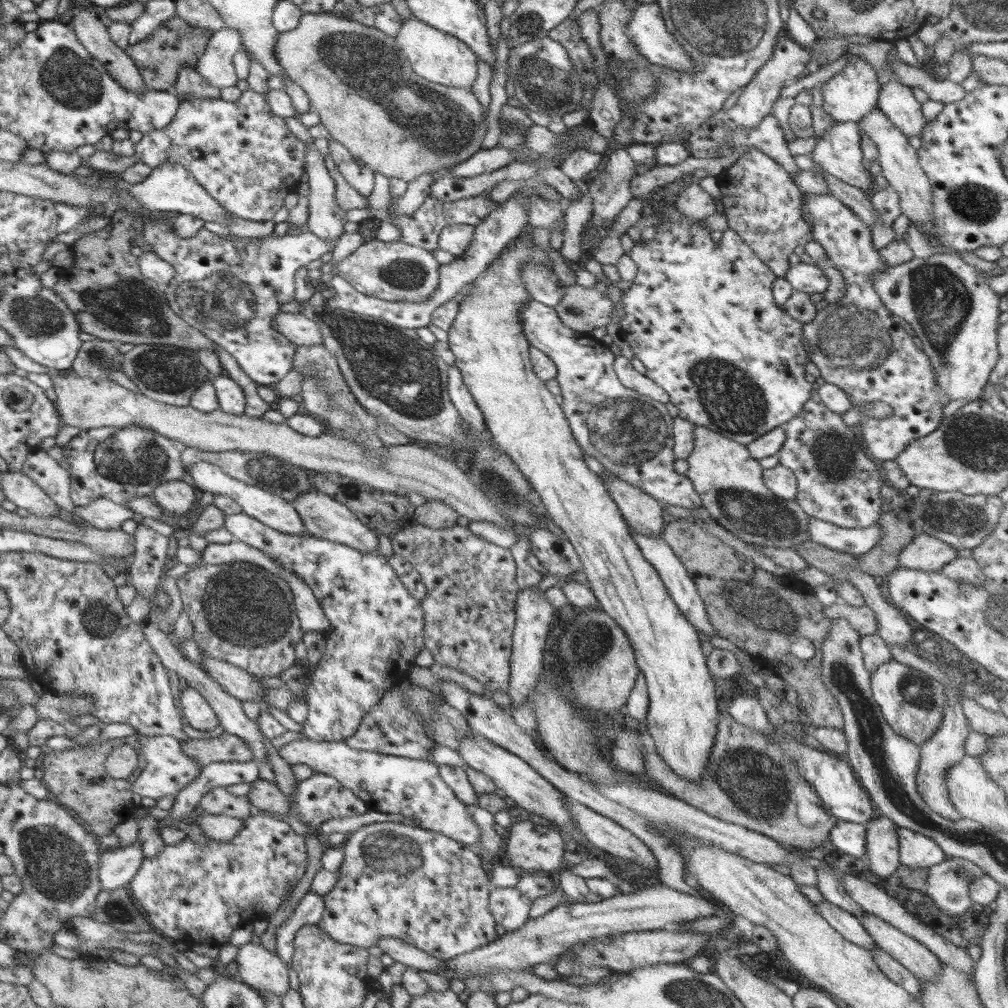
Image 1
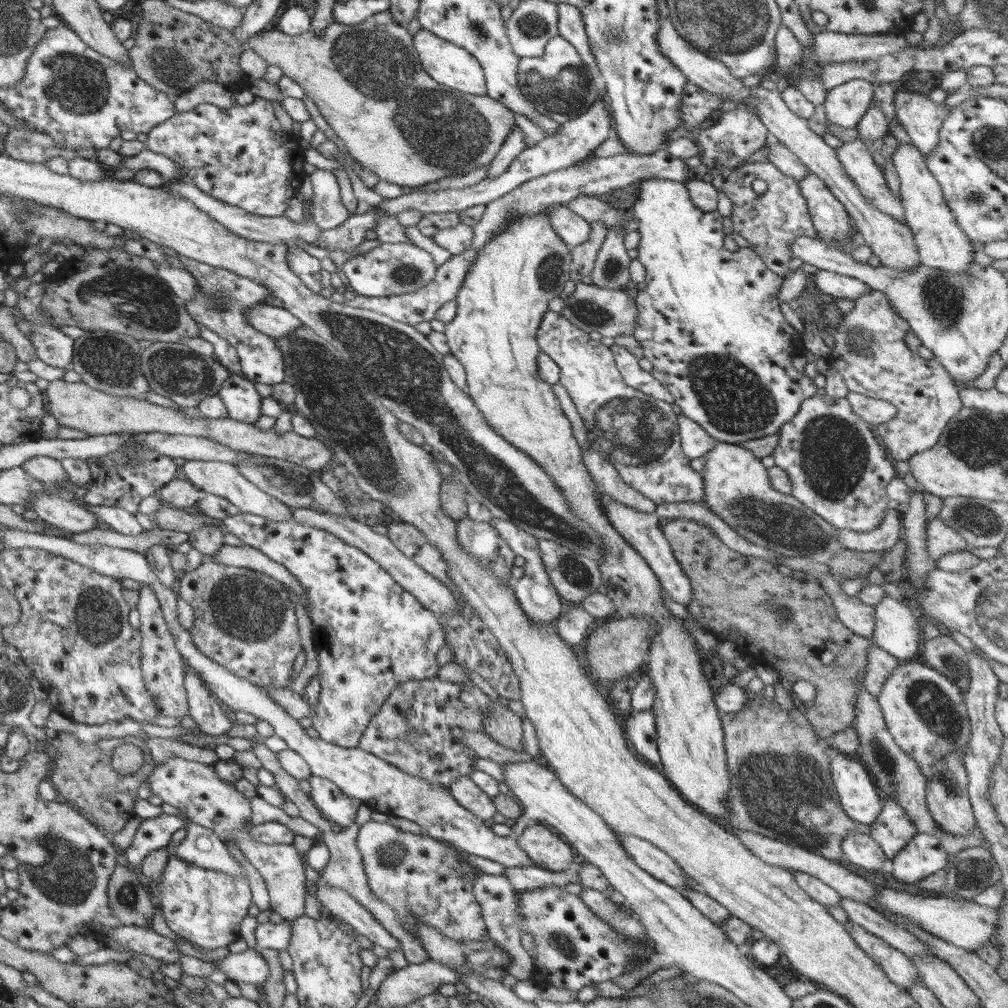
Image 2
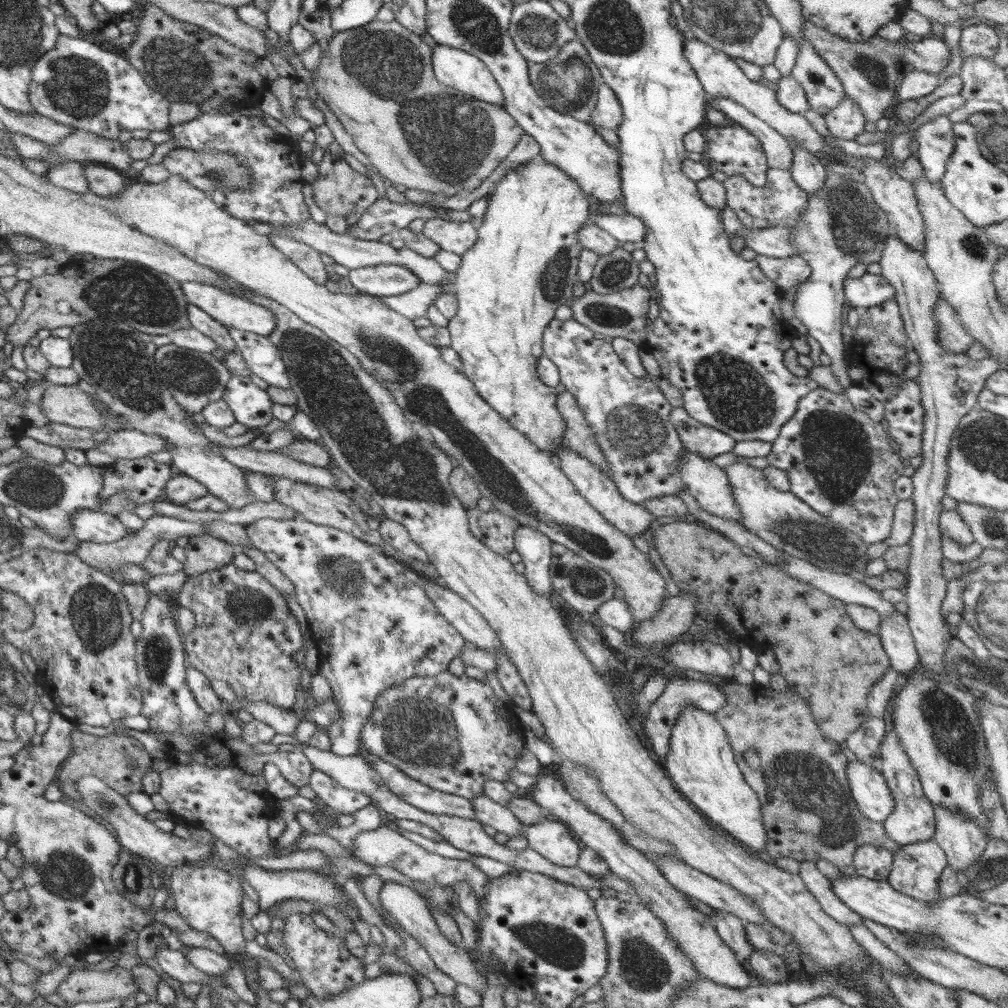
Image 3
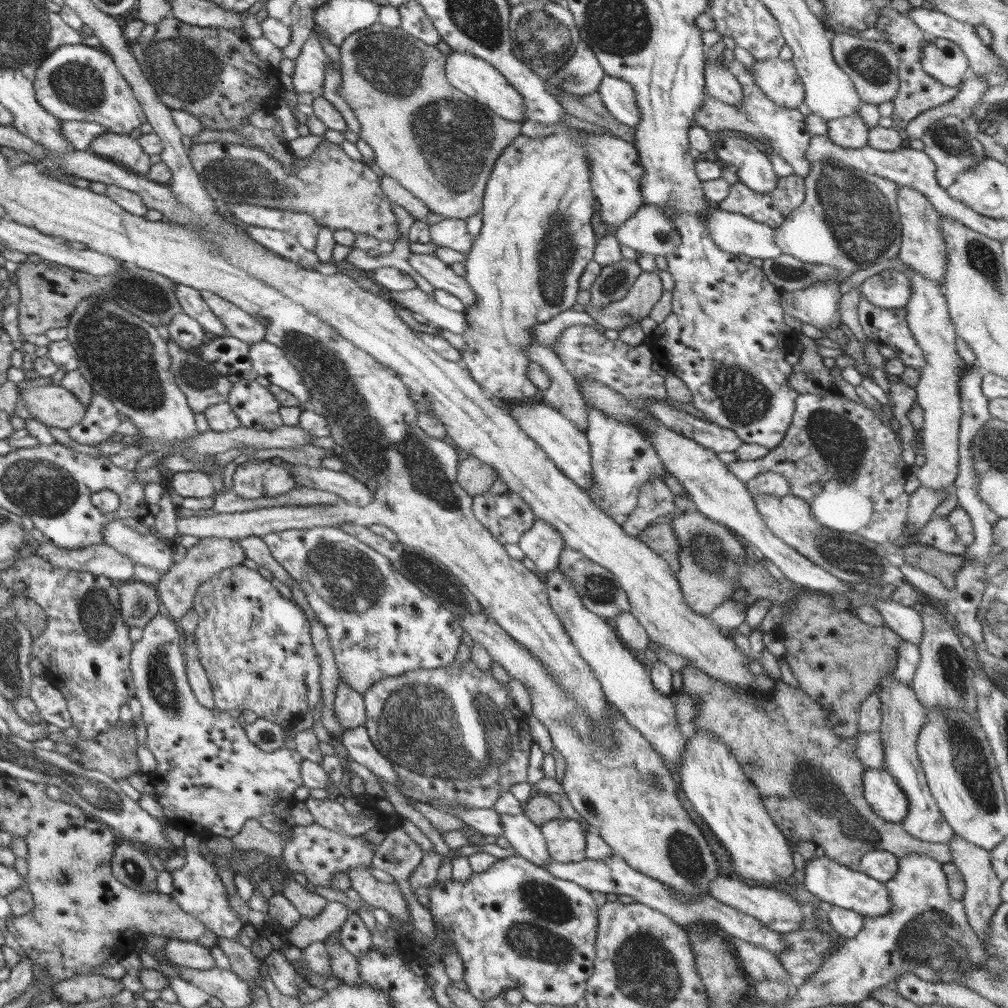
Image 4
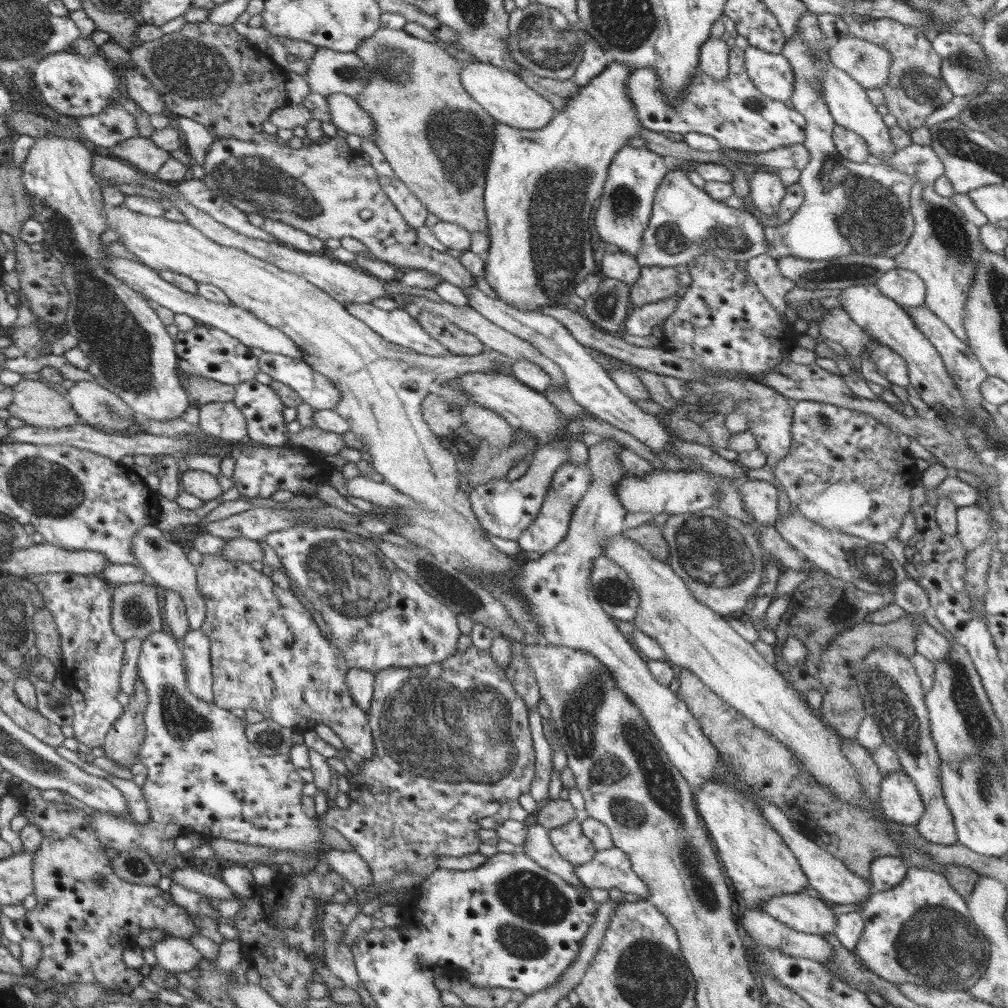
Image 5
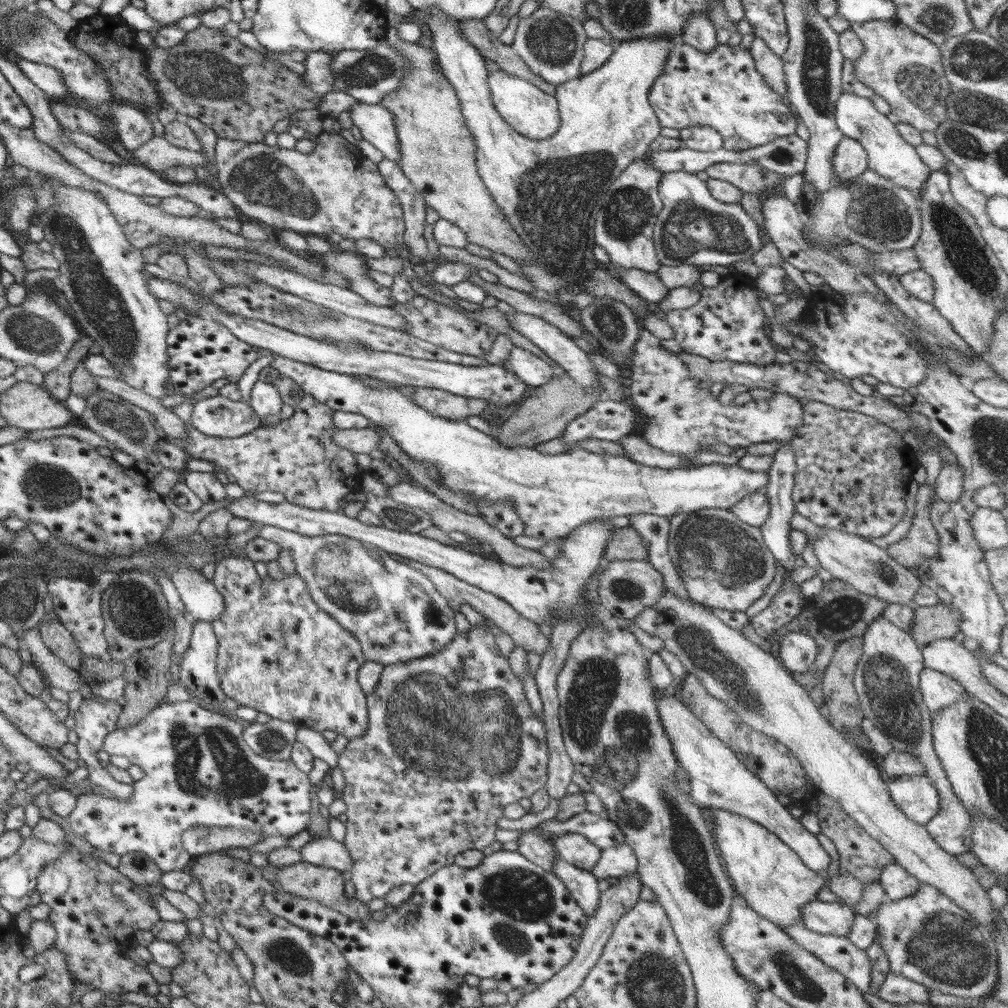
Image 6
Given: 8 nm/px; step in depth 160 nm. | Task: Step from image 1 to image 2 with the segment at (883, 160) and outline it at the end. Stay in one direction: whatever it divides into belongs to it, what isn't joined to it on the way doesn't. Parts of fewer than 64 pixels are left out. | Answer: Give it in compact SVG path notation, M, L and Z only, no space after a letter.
M899 141L891 159L893 164L890 168L897 170L895 174L901 184L899 196L905 210L905 224L913 234L921 264L955 276L967 274L968 266L974 262L974 252L981 247L975 245L956 222L939 182L927 167L925 156L914 145Z

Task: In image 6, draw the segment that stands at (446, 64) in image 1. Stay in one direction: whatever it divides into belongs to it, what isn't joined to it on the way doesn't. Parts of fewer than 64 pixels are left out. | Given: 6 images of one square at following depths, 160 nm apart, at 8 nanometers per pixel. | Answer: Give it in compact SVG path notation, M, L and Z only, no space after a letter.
M504 71L489 72L487 83L491 92L492 104L516 132L532 140L550 139L558 132L559 104L555 96L545 93L527 80L506 74Z

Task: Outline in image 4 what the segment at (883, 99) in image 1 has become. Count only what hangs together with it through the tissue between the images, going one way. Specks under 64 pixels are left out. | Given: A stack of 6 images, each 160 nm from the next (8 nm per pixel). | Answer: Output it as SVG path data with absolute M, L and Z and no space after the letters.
M954 115L944 116L934 124L931 124L921 136L921 140L924 143L923 151L936 165L938 184L945 189L954 184L956 177L961 172L973 168L979 160L984 160L988 157L985 148L978 139L972 137L965 129L964 118Z

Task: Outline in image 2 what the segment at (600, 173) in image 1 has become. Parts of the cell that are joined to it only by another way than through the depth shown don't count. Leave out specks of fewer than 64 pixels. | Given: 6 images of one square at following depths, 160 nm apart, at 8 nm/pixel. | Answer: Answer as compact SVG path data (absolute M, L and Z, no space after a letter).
M601 220L591 223L589 240L570 249L571 260L583 277L589 276L594 269L597 254L606 238L607 226Z

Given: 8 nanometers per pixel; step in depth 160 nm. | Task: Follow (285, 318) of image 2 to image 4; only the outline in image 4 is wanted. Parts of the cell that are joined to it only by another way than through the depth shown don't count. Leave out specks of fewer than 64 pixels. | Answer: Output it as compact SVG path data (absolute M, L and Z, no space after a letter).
M208 290L198 292L200 292L203 302L206 302L208 308L212 310L212 314L226 326L232 337L238 338L246 345L252 345L252 343L260 342L265 338L267 331L264 329L262 320L248 315L244 310L217 296L214 292L208 292Z

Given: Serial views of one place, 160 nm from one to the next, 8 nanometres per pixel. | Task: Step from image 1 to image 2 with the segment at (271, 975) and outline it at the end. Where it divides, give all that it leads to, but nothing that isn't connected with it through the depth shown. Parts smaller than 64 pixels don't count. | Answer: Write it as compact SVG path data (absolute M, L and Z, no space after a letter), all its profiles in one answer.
M256 948L242 953L230 953L222 960L215 961L217 970L224 972L229 980L262 986L268 978L268 963Z

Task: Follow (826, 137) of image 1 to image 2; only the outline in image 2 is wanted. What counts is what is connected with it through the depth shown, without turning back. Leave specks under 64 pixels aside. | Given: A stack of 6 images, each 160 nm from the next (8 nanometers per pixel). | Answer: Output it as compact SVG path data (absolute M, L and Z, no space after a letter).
M862 138L843 142L834 149L848 176L880 212L905 223L905 210L887 185L883 170L874 162Z

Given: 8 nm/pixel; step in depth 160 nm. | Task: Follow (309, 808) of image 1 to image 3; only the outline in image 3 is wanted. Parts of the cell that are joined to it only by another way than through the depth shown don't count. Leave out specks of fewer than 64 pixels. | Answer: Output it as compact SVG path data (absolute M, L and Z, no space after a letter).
M318 770L312 772L308 786L314 791L316 800L336 816L354 815L358 810L372 805L372 799L366 794L342 788L336 780Z

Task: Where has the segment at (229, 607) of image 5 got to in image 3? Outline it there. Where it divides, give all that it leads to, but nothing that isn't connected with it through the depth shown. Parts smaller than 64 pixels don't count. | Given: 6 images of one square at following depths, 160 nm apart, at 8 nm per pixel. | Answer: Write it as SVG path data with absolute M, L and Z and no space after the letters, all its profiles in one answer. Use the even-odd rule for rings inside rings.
M234 563L225 564L188 578L175 593L175 598L179 607L189 608L195 616L194 628L182 637L188 666L197 668L207 676L214 692L223 702L230 704L233 711L240 709L236 708L239 700L269 702L288 709L294 706L301 670L292 655L303 647L300 627L286 598L260 573L242 570ZM362 752L366 761L372 763L382 783L400 797L404 802L420 808L423 812L456 816L457 818L476 820L470 800L458 795L436 791L428 786L413 780L397 770L388 762L380 760L370 752Z

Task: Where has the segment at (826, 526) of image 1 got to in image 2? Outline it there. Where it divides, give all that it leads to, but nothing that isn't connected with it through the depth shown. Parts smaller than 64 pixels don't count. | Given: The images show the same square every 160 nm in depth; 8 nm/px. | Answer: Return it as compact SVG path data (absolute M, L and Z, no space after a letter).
M887 509L883 523L872 532L837 529L838 542L845 549L857 552L884 552L898 543L902 531L901 517L897 509Z

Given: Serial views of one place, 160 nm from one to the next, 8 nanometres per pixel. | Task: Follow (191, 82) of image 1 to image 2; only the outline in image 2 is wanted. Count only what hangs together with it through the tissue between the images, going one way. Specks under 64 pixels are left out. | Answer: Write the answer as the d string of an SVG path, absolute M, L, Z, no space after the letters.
M203 80L196 86L183 92L182 96L177 96L174 100L175 114L190 112L199 104L214 104L218 108L230 108L236 103L233 93L228 87L212 82L211 80Z

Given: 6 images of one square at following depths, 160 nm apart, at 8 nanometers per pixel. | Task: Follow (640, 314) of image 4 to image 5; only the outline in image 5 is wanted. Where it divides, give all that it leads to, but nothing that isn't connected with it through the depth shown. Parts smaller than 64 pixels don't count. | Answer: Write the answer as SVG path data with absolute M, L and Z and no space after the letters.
M642 267L640 277L632 285L630 299L635 308L642 308L675 296L679 273L673 267Z

